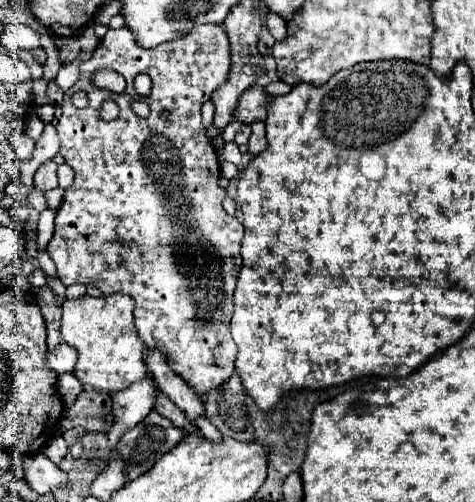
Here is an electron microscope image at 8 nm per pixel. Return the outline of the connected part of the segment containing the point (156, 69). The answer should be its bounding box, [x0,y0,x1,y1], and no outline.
[46,25,244,393]

